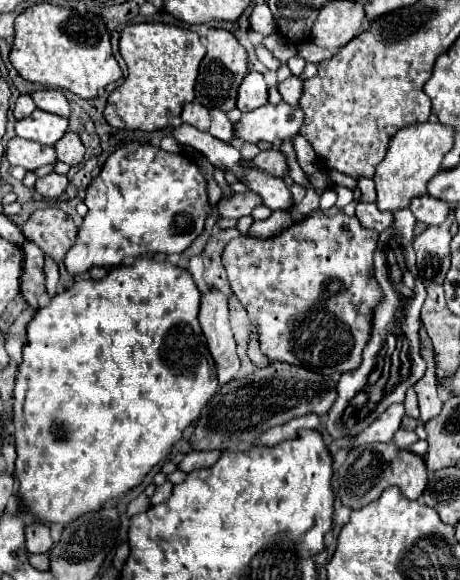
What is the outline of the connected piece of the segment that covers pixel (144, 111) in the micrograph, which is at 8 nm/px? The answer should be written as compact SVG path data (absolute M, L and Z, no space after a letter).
M133 23L127 25L119 39L119 53L127 63L127 77L107 99L105 119L117 129L141 129L155 131L171 125L179 117L183 103L195 97L195 79L199 63L205 55L205 47L199 41L199 33L165 23Z

